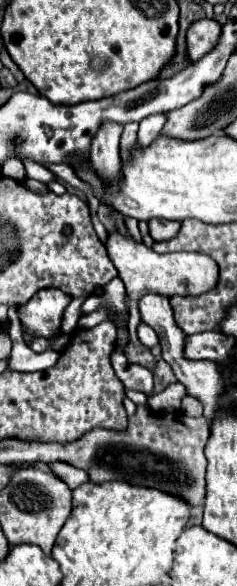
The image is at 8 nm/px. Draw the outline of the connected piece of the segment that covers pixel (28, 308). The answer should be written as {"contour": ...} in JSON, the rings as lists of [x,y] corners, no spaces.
{"contour":[[[42,289],[24,307],[20,307],[18,315],[24,329],[24,343],[30,345],[32,337],[52,339],[58,335],[62,313],[70,299],[72,297],[60,289]]]}

